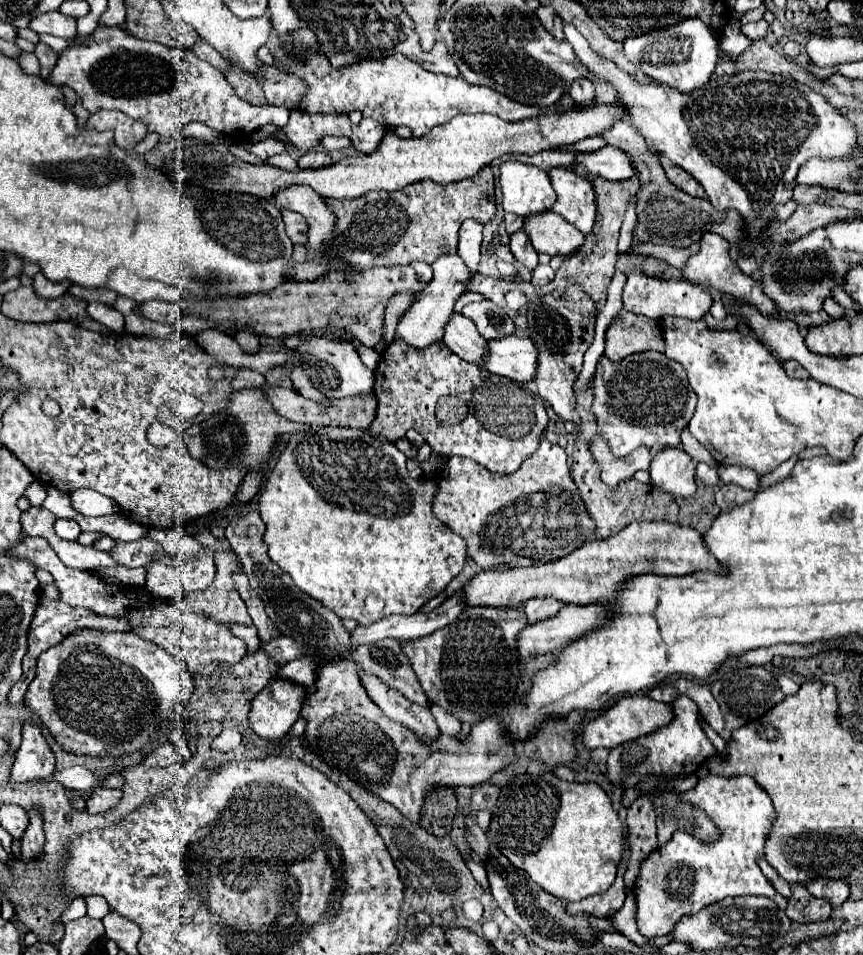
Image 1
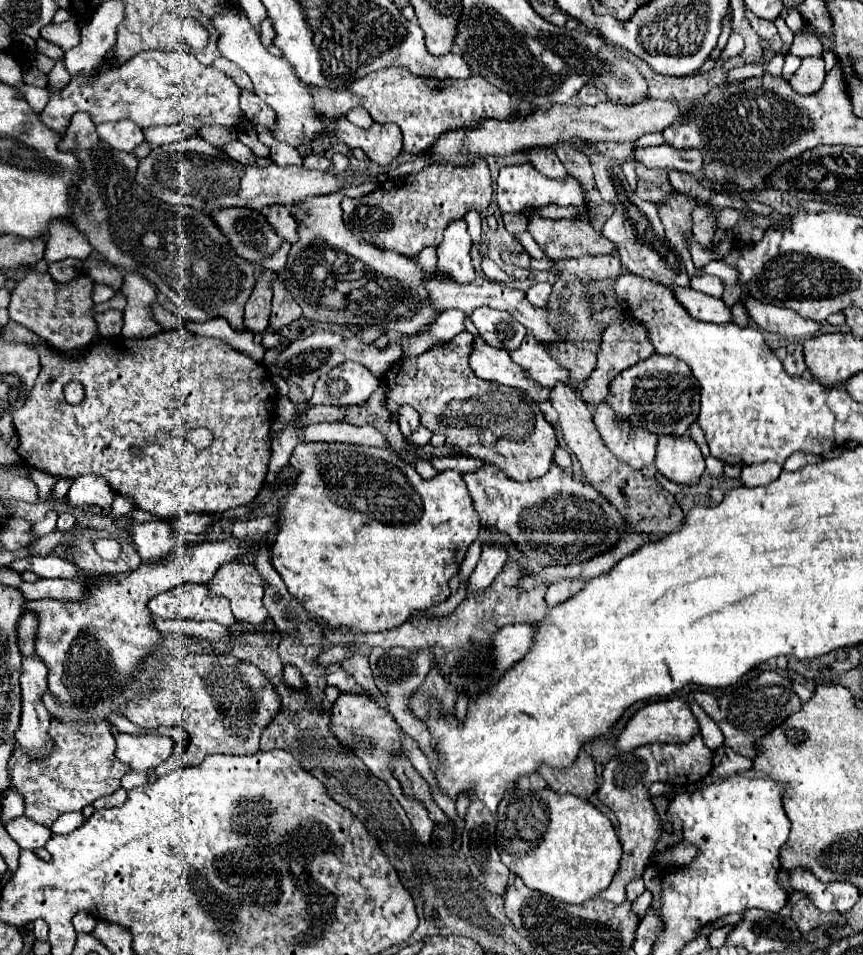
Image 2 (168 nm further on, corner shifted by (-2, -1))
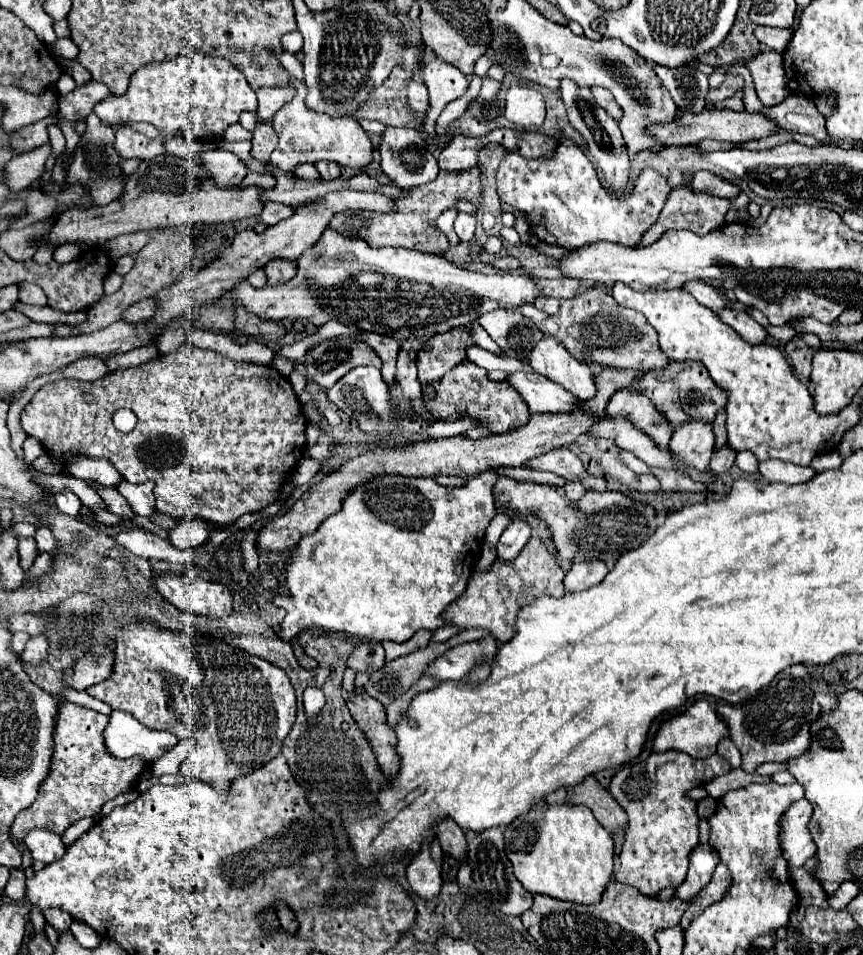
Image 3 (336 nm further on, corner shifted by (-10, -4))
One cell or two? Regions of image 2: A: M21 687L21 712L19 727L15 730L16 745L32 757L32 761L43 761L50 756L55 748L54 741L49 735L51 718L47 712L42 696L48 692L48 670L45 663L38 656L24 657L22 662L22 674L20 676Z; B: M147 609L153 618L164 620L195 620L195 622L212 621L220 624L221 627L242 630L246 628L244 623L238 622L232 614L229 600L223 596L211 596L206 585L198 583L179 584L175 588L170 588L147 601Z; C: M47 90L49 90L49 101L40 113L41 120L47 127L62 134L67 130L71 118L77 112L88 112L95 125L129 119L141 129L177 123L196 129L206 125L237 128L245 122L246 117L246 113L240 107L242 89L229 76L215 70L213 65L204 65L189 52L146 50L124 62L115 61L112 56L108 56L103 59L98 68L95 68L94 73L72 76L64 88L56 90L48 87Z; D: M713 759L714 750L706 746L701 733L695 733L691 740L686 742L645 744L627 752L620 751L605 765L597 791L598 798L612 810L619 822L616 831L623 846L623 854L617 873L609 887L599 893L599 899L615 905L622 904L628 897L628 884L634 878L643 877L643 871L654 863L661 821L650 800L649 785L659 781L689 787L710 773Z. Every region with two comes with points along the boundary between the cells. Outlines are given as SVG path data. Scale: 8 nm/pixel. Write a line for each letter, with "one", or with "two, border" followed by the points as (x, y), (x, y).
A: one
B: one
C: one
D: one

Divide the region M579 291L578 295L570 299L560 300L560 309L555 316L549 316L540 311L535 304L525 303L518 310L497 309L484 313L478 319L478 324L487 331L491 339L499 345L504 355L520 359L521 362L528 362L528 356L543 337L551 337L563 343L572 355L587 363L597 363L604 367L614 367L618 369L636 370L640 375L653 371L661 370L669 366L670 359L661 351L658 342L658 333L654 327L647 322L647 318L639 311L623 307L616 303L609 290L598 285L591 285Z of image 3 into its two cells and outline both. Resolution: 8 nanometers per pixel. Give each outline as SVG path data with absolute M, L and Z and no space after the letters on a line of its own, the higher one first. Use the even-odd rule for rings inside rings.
M591 285L585 289L585 293L583 289L573 298L560 300L560 309L555 316L547 315L531 303L521 305L519 310L539 327L544 337L557 339L581 361L636 370L640 375L669 366L670 359L660 349L658 333L643 314L616 303L604 287Z
M497 309L484 313L478 324L499 345L504 355L528 362L528 356L544 335L520 310Z

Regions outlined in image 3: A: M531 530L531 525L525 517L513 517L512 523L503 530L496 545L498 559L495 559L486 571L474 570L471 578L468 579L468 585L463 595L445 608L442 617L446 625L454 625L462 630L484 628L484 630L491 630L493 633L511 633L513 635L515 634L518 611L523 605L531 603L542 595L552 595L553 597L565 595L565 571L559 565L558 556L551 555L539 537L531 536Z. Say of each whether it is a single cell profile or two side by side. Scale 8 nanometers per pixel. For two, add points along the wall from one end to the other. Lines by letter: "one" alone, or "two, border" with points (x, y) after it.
A: two, border (532, 536), (513, 558), (508, 560), (505, 558), (498, 559)

